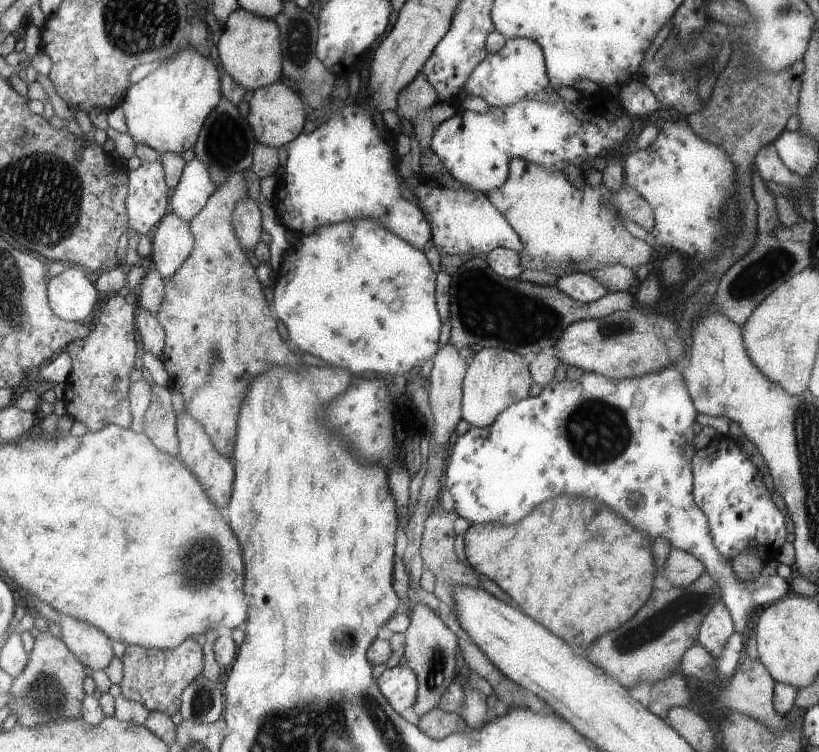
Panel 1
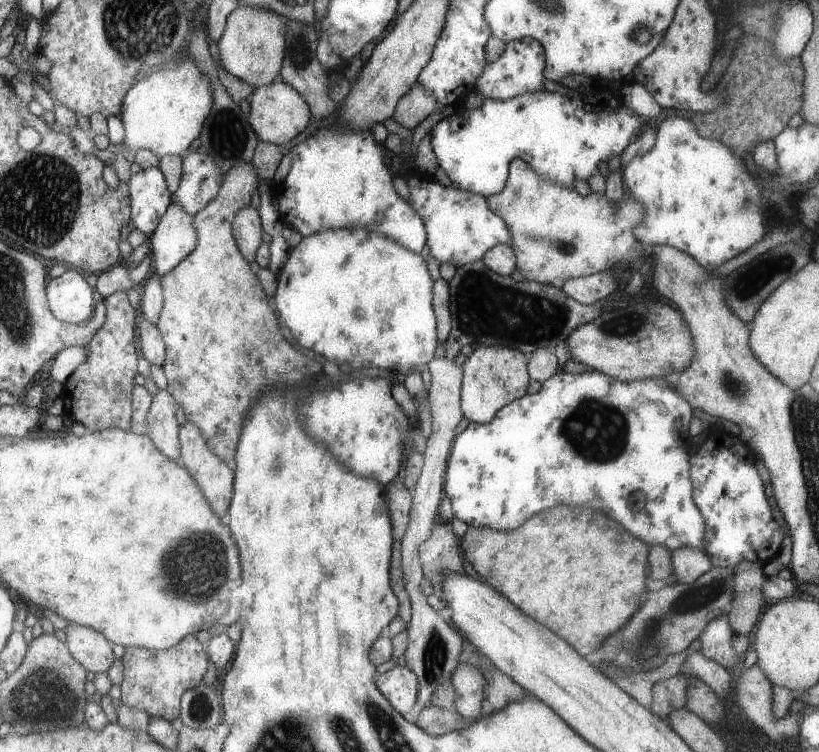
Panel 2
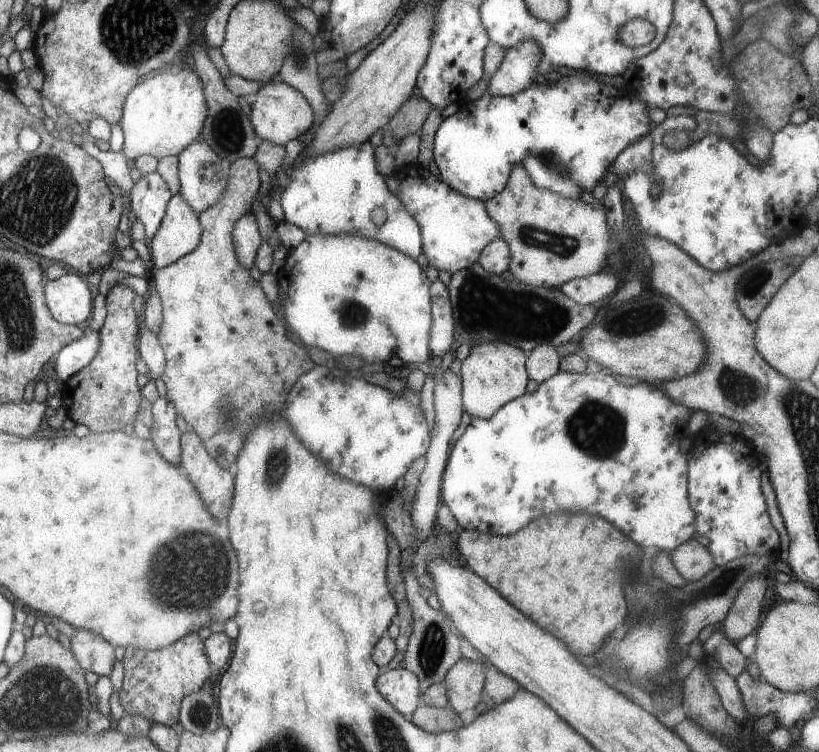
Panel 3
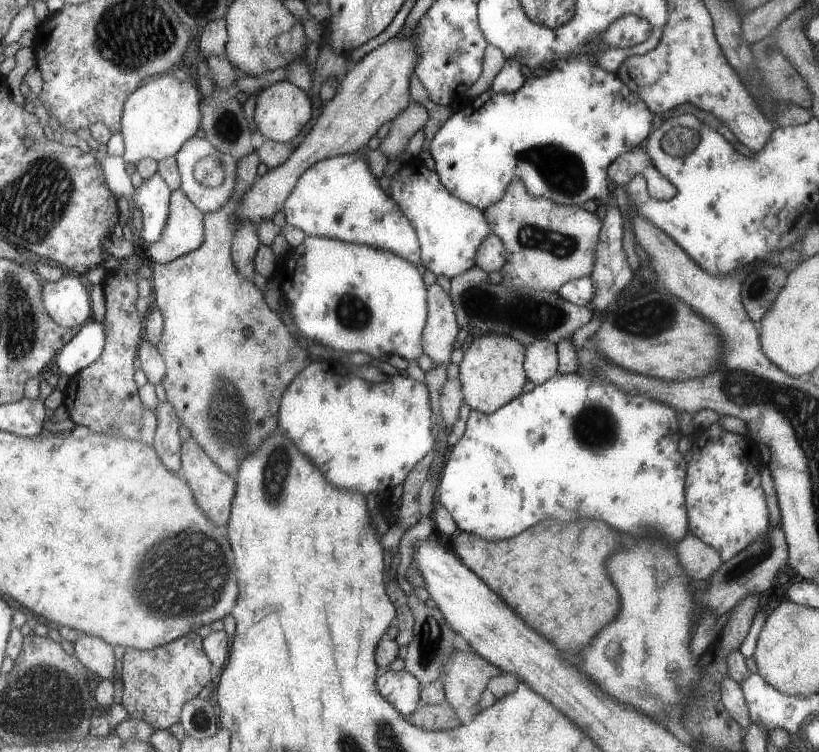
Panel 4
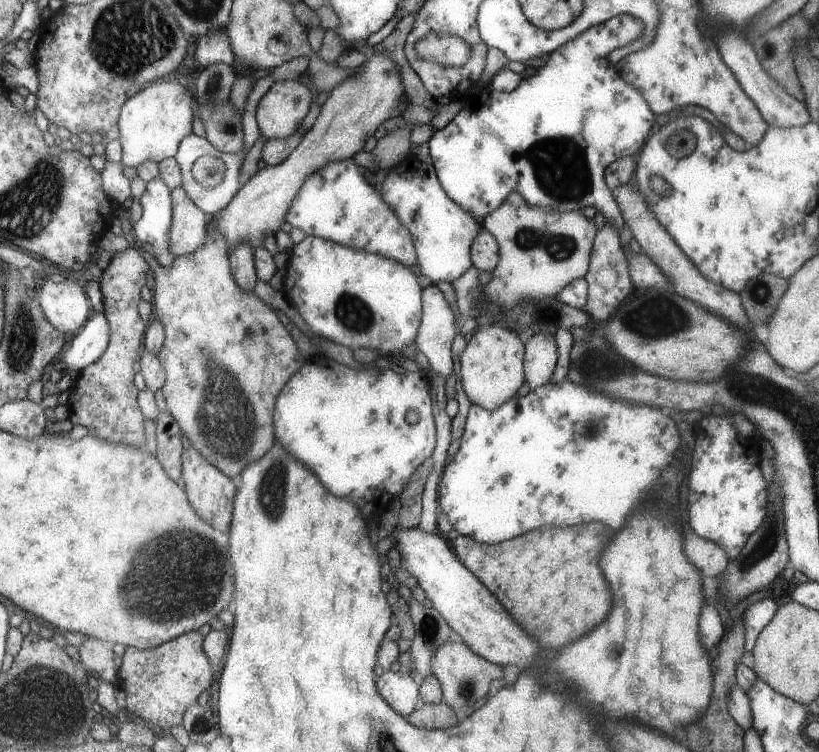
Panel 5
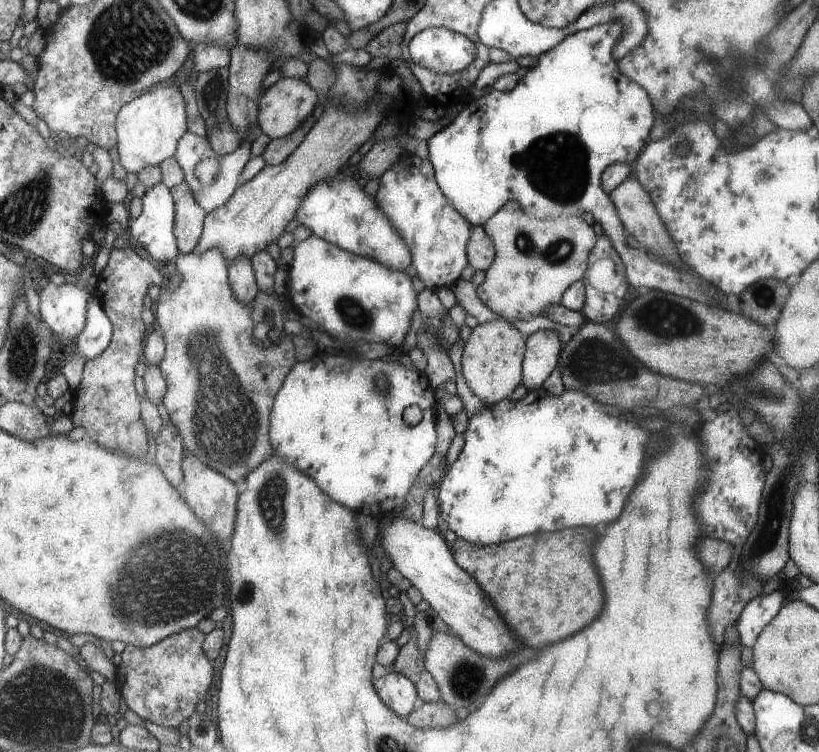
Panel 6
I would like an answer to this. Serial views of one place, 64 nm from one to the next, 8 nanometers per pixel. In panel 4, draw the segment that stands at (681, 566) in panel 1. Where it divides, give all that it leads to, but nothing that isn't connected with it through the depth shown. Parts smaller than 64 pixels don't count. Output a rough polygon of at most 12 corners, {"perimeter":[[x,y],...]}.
{"perimeter":[[694,534],[675,550],[691,580],[708,579],[722,563],[713,546]]}

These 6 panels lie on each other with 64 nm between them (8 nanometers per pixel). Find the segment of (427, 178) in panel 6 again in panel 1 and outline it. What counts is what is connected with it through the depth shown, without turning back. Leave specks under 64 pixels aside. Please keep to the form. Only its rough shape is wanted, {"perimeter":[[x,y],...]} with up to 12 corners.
{"perimeter":[[425,186],[412,194],[439,255],[523,241],[482,192]]}

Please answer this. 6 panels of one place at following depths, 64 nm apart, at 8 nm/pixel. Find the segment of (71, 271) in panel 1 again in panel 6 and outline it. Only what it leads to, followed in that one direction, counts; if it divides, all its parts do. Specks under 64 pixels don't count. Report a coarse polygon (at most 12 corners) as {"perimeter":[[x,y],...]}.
{"perimeter":[[98,278],[80,286],[49,283],[40,316],[60,339],[86,329]]}

